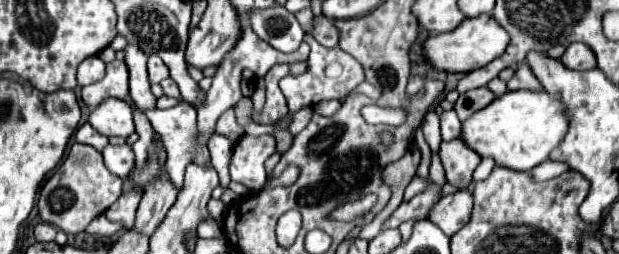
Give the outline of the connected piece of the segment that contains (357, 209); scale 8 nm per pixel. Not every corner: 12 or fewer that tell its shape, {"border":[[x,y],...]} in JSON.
{"border":[[375,194],[345,202],[331,212],[331,220],[355,220],[375,206]]}

